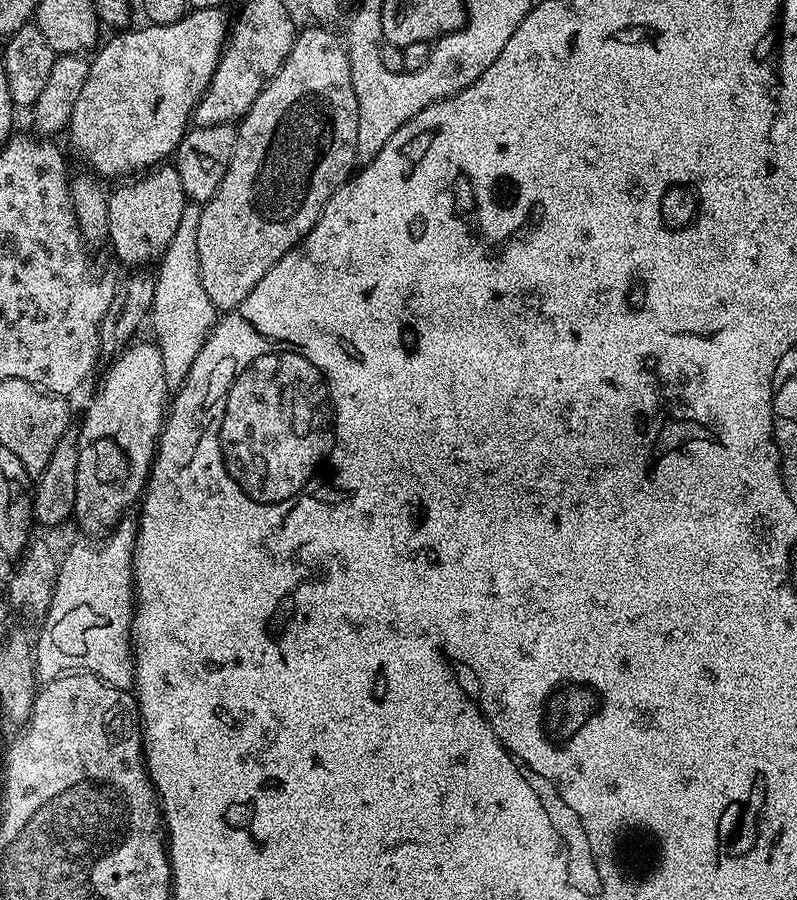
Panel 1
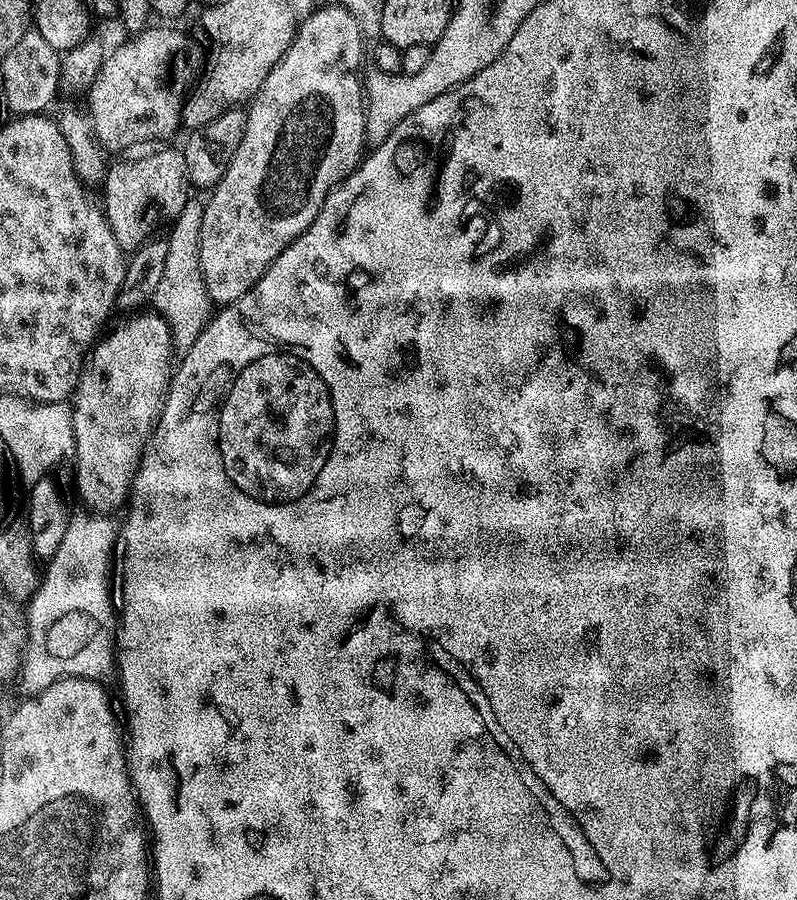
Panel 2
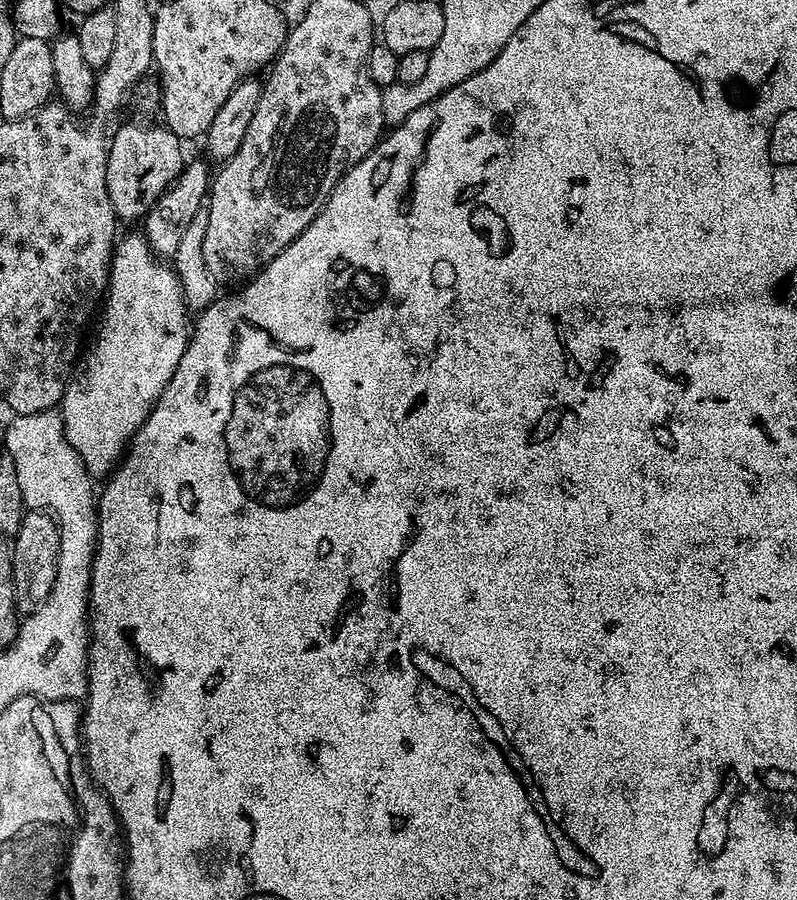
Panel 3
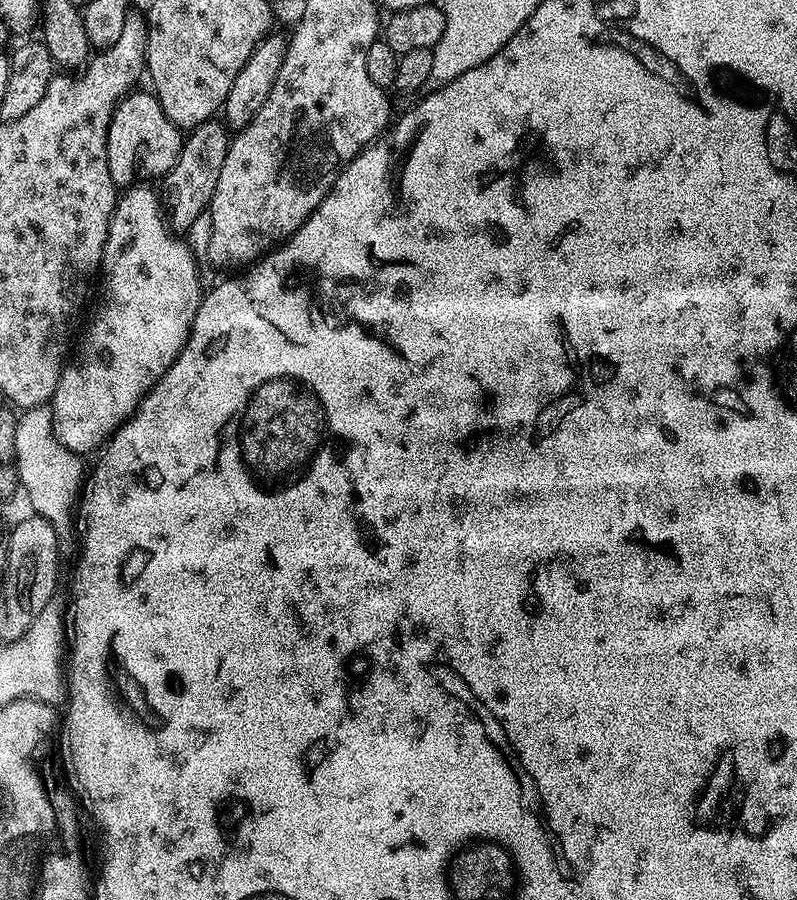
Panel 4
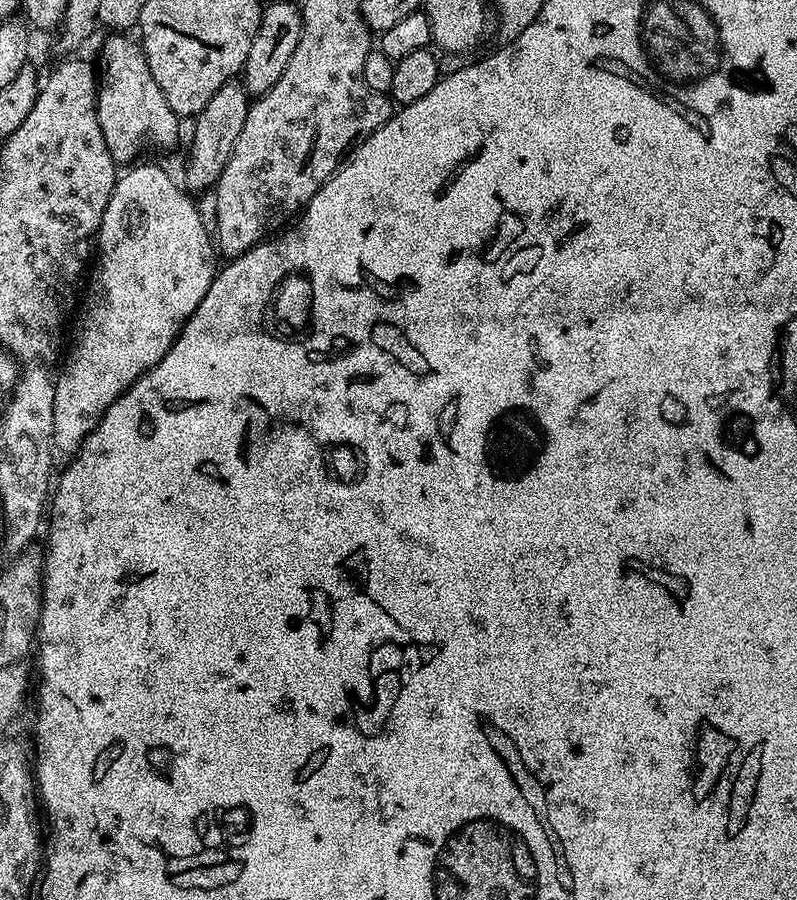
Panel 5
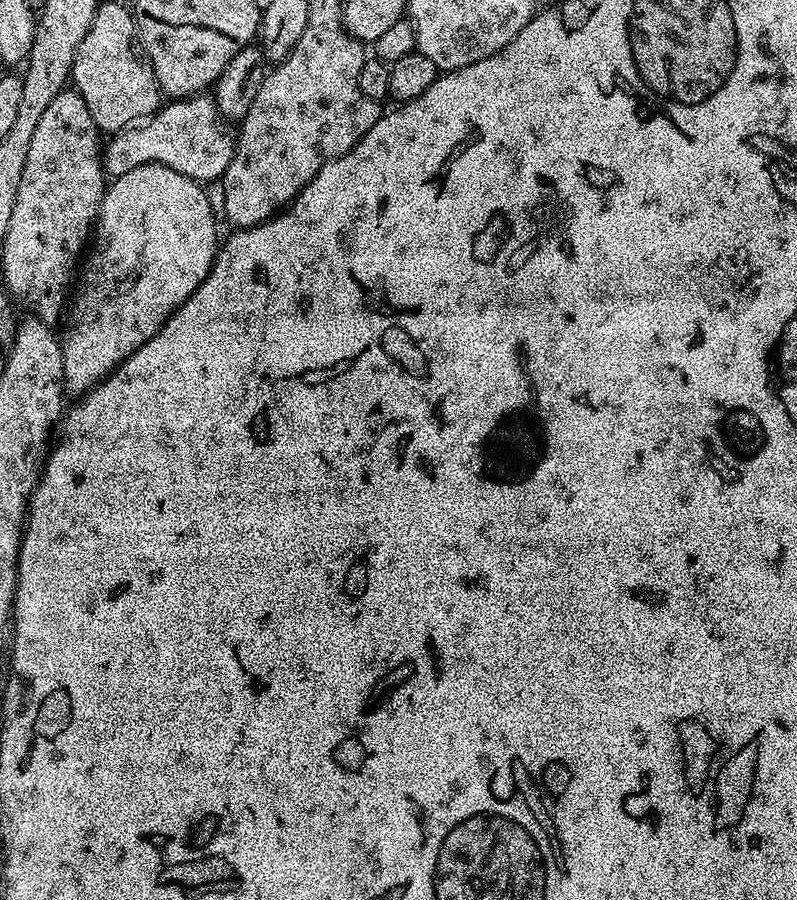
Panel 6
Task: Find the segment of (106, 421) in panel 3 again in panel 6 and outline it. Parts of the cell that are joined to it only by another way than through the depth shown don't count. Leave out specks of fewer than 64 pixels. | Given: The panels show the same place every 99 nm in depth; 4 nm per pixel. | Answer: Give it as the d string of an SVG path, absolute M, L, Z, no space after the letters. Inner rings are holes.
M143 164L141 168L130 170L130 174L115 177L107 185L104 193L104 201L100 204L100 215L94 225L94 236L90 244L90 251L87 253L86 259L82 264L82 271L78 276L78 284L80 280L80 289L76 292L76 301L71 301L70 312L72 308L72 317L69 318L69 328L65 330L64 336L60 340L60 349L62 350L62 366L64 367L64 382L69 393L83 394L92 389L93 384L100 383L103 377L109 376L115 368L120 366L126 358L130 358L130 354L134 350L138 350L141 344L145 344L148 337L153 336L158 328L164 325L165 320L169 320L173 312L180 305L186 302L186 298L190 294L194 294L196 287L204 281L204 273L209 272L212 268L214 259L214 244L212 248L212 220L214 213L210 210L210 202L206 198L203 187L197 181L180 176L178 170L170 170L164 168L160 164Z

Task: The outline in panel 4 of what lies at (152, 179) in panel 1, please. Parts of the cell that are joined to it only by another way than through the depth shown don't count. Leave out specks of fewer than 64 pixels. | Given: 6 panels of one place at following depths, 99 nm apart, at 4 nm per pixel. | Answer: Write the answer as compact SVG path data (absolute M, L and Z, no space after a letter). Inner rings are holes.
M132 90L118 101L108 127L106 158L110 166L110 178L117 186L148 182L144 180L151 176L163 178L174 166L174 162L178 162L180 147L184 145L181 129L170 122L170 118L166 118L158 98L151 91L138 91Z

